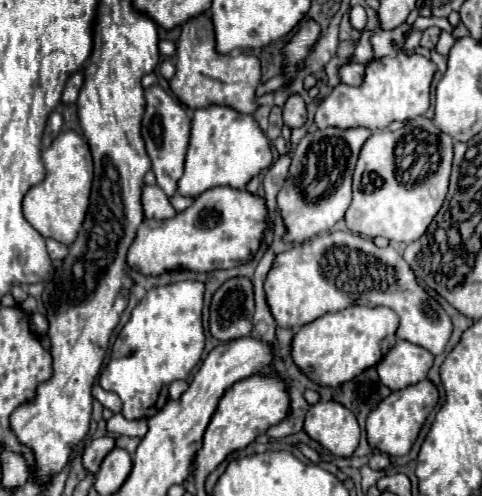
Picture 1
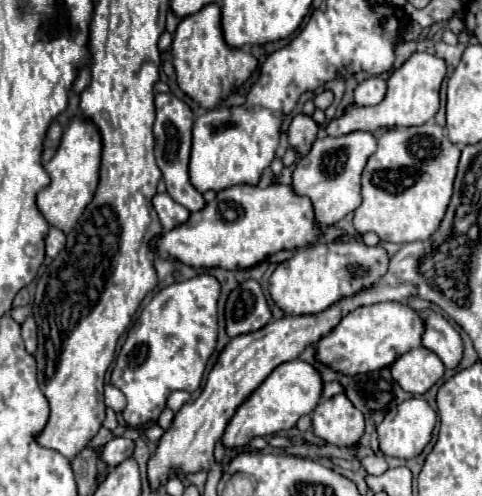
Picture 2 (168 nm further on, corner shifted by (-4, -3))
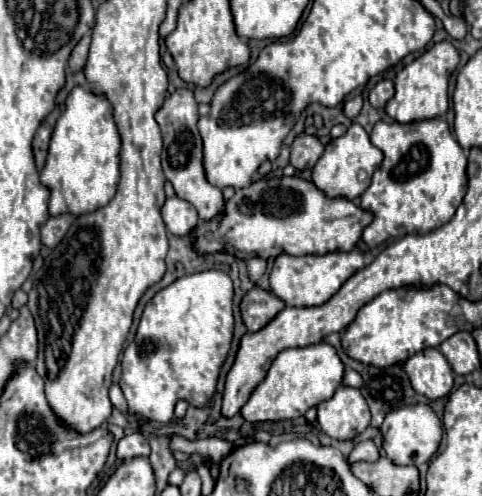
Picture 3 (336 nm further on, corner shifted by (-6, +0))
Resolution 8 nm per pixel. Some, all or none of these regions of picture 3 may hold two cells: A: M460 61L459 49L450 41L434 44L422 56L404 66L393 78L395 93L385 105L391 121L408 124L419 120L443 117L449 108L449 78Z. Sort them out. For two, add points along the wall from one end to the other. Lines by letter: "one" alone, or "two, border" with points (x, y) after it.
A: one

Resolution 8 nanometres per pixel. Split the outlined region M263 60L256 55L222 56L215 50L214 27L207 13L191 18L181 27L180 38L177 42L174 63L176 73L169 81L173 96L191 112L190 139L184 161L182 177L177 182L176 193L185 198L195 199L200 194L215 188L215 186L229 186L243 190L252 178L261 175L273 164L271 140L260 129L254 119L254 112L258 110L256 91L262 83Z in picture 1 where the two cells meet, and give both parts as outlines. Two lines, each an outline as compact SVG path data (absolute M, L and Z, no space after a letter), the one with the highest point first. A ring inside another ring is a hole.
M207 13L191 18L181 27L174 63L176 73L169 81L173 96L189 111L210 106L226 106L239 114L254 115L258 110L256 91L262 83L263 60L256 55L222 56L215 50L214 27Z
M226 106L192 110L190 139L176 193L195 199L215 186L245 189L252 178L261 175L274 161L272 142L258 125L254 115L239 114Z

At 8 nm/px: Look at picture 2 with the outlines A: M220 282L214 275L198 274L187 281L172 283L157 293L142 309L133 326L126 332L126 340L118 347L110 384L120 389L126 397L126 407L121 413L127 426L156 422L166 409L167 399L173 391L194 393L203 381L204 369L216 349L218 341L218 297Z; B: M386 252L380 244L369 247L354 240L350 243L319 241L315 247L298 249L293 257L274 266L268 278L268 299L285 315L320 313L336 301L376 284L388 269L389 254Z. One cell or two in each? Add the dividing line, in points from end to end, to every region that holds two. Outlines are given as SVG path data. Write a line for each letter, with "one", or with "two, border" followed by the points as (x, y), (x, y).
A: one
B: one

